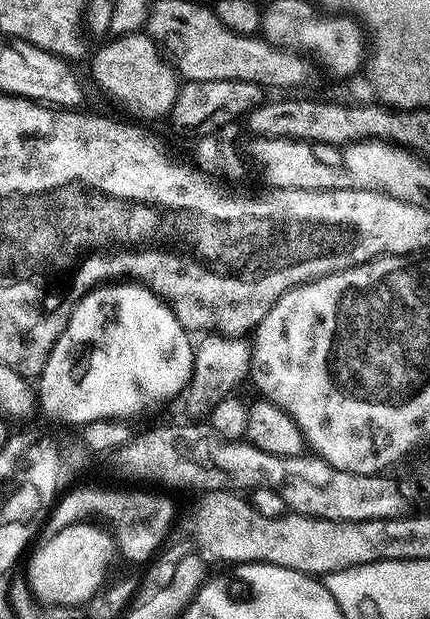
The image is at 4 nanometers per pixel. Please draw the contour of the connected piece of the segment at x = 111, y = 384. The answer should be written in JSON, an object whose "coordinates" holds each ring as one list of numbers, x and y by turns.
{"coordinates":[[110,282,102,287,94,288,75,306,63,334,59,334,59,342,55,342,55,346,47,358,47,366,43,366,40,377,36,381,35,396,40,407,42,404,49,415,54,416,57,420,62,420,65,424,80,426,92,420,119,420,125,422,128,421,128,416,141,416,144,412,149,412,152,408,167,403,168,400,175,399,176,401,182,395,182,392,188,386,188,380,191,378,194,347,195,344,190,333,186,332,185,327,179,322,179,318,175,318,175,314,168,304,164,300,160,300,150,288,136,282]]}

